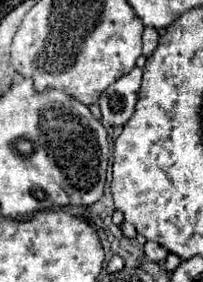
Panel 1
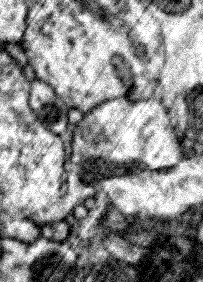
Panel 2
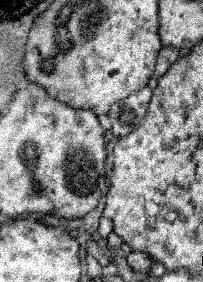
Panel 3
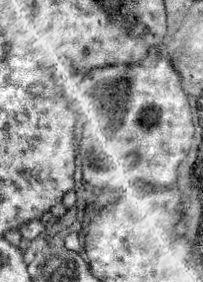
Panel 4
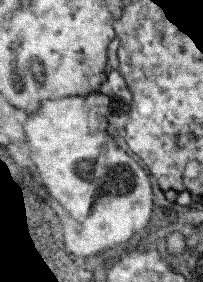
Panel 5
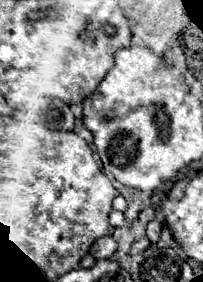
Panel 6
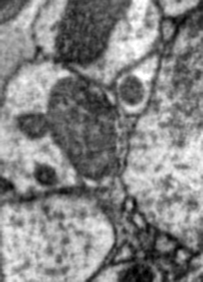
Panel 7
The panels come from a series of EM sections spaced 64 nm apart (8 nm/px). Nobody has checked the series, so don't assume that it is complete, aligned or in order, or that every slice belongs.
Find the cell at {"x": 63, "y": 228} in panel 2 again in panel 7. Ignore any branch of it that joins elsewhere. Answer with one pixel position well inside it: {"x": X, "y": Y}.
{"x": 164, "y": 245}

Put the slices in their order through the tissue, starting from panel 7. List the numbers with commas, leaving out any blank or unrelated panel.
7, 1, 4, 3, 6, 5, 2

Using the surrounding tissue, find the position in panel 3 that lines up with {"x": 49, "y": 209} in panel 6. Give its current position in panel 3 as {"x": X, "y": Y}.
{"x": 172, "y": 200}

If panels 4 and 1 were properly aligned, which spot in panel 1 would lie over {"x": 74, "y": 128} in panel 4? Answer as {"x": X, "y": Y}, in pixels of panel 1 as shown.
{"x": 113, "y": 148}

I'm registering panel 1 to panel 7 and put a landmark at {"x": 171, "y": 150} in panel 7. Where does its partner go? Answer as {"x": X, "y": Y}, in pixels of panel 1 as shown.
{"x": 157, "y": 160}

